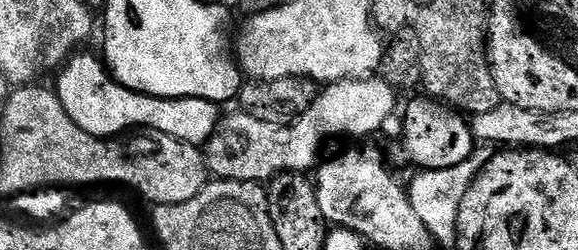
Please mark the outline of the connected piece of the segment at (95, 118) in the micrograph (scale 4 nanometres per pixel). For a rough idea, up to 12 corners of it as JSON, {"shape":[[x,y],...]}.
{"shape":[[93,55],[56,76],[67,117],[97,139],[134,129],[203,145],[223,118],[206,99],[124,87]]}

